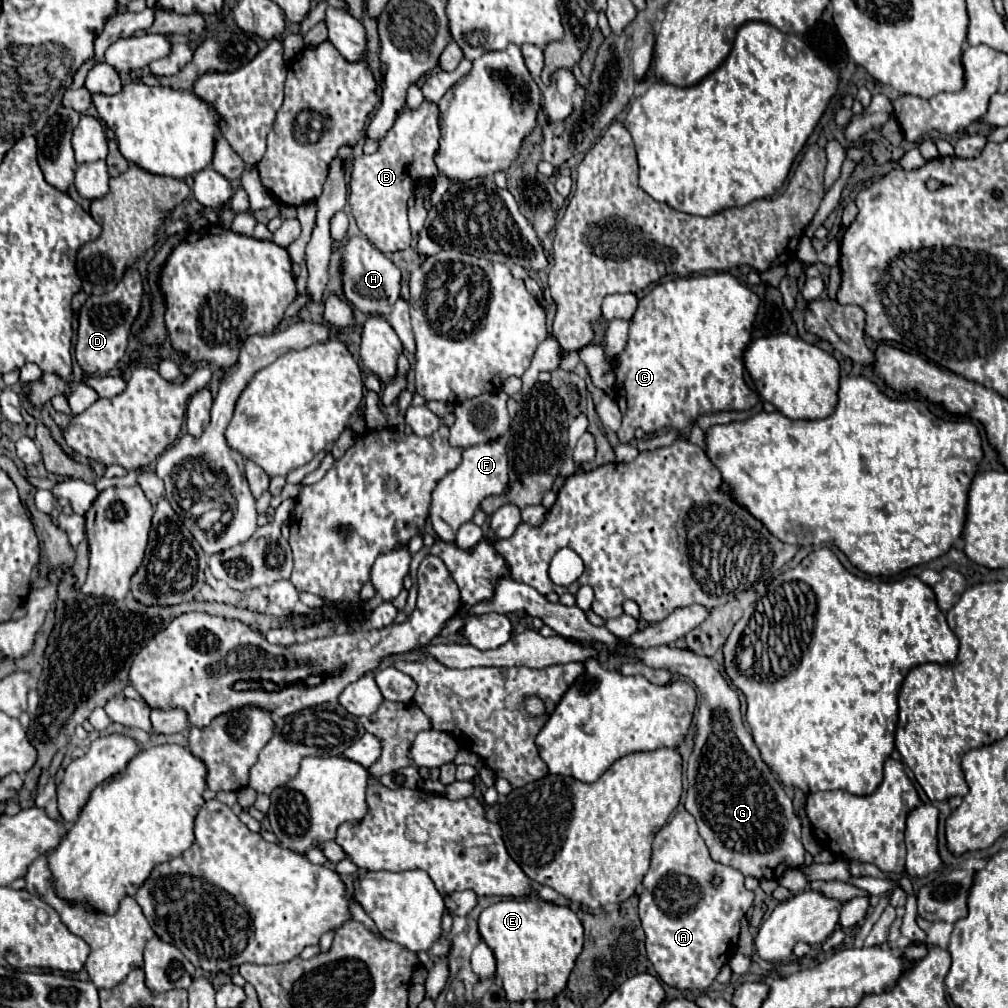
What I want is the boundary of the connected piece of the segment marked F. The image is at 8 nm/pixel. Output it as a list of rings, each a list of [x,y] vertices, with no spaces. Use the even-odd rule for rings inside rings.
[[[487,442],[487,444],[473,444],[463,450],[463,458],[459,466],[449,472],[435,488],[431,500],[431,522],[435,534],[445,540],[453,542],[455,534],[461,524],[471,522],[475,510],[479,508],[481,500],[487,496],[497,496],[507,492],[509,488],[509,460],[507,460],[507,446],[501,442]]]

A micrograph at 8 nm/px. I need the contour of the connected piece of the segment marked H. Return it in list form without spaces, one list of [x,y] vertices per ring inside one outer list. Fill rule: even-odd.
[[[353,236],[347,238],[343,244],[341,254],[341,288],[347,302],[361,310],[367,316],[389,316],[393,304],[401,296],[401,272],[399,268],[381,252],[377,250],[367,238]]]

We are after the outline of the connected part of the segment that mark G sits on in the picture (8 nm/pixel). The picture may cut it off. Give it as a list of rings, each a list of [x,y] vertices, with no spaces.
[[[659,646],[659,648],[623,648],[625,658],[643,660],[651,668],[665,668],[673,674],[681,674],[695,682],[699,690],[699,714],[697,714],[697,734],[693,752],[689,756],[687,778],[689,790],[685,798],[685,808],[697,820],[701,838],[705,840],[709,854],[715,862],[737,868],[743,876],[753,876],[757,880],[771,878],[779,880],[787,870],[801,868],[805,864],[805,848],[801,844],[801,822],[793,810],[791,798],[785,794],[783,786],[777,784],[775,774],[761,760],[761,754],[741,720],[741,708],[735,688],[719,674],[707,656],[697,656],[689,650]]]

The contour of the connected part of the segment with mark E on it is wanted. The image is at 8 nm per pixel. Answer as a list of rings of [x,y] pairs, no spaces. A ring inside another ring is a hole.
[[[543,898],[491,904],[479,916],[479,934],[495,954],[497,978],[501,978],[501,986],[511,1002],[555,998],[565,988],[583,948],[583,924],[579,916],[569,906],[559,906]]]

